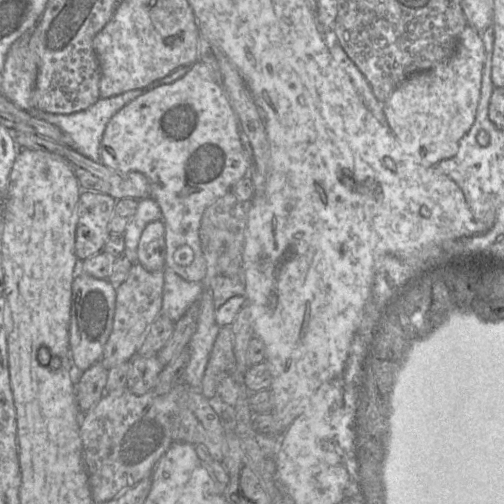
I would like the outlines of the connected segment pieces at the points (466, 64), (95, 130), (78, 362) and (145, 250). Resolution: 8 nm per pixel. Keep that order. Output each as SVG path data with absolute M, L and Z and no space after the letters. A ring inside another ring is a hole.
M467 25L458 38L455 51L447 60L429 70L407 77L383 103L383 112L391 132L405 153L411 155L412 159L418 160L418 163L423 166L431 166L456 155L461 138L475 121L484 63L485 50L482 32Z
M190 66L180 67L177 70L173 71L169 75L165 76L162 79L159 79L153 83L151 83L146 88L134 89L122 94L112 96L109 98L99 98L94 104L83 111L79 111L72 114L53 114L44 111L40 111L38 109L32 108L29 112L32 116L43 119L57 127L60 128L62 132L64 132L72 146L83 156L95 161L100 161L100 144L105 131L105 128L110 121L110 119L126 104L133 101L146 91L158 87L160 85L170 84L174 81L182 78L188 71Z
M80 273L72 283L69 344L71 361L82 372L98 362L113 326L116 288L107 279Z
M162 220L152 221L141 234L137 262L148 271L161 271L165 267L165 248L164 223Z

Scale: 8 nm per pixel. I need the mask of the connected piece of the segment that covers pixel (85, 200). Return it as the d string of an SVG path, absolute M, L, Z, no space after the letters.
M83 190L76 208L75 250L80 260L103 251L110 233L108 224L116 199L108 194Z

